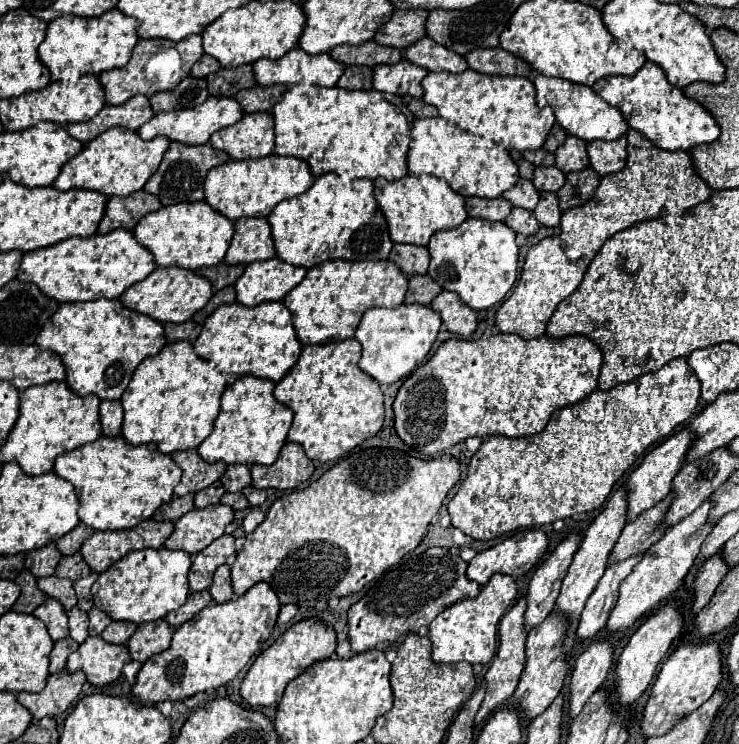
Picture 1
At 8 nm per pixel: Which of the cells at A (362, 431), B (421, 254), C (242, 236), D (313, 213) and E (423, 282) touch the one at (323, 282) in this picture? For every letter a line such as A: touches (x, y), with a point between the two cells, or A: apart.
A: touches (328, 343)
B: touches (398, 267)
C: apart
D: touches (347, 260)
E: touches (406, 290)

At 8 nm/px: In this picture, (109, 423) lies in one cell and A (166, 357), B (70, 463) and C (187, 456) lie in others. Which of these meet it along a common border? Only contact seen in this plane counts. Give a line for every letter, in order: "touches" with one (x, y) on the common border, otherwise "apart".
A: touches (122, 416)
B: touches (110, 436)
C: apart

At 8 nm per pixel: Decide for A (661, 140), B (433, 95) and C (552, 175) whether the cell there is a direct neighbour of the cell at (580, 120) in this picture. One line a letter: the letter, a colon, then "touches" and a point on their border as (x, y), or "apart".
A: touches (611, 106)
B: touches (538, 104)
C: apart

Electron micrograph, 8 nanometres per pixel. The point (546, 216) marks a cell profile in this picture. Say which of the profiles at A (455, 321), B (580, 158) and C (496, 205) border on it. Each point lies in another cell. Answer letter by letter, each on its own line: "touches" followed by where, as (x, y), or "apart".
A: apart
B: apart
C: apart

